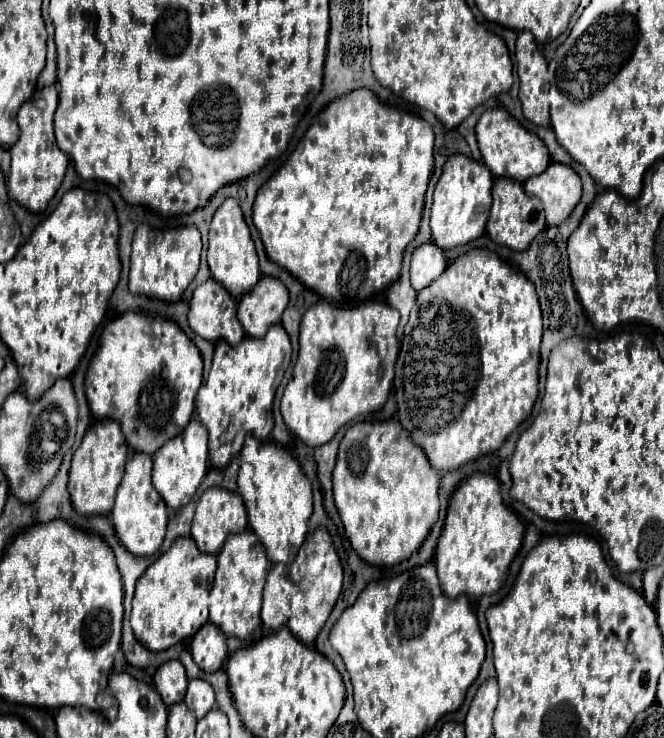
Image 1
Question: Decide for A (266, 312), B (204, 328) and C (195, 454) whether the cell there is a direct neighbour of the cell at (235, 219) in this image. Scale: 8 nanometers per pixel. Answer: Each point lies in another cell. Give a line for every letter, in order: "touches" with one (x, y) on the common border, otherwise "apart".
A: touches (252, 289)
B: touches (224, 288)
C: apart

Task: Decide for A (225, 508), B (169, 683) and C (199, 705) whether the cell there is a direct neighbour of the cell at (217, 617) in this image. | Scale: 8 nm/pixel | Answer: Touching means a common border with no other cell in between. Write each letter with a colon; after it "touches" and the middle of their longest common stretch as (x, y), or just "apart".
A: touches (229, 535)
B: apart
C: apart

